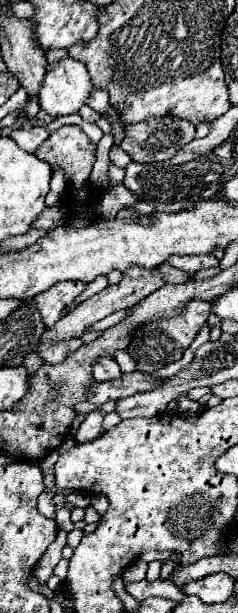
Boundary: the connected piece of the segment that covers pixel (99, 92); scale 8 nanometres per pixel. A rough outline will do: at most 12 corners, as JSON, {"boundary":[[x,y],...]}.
{"boundary":[[92,87],[88,105],[94,111],[110,111],[118,117],[116,109],[108,105],[108,93]]}

